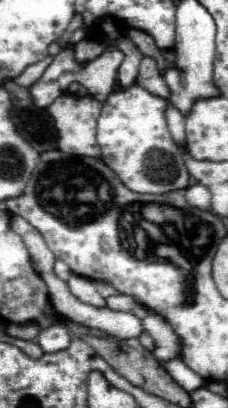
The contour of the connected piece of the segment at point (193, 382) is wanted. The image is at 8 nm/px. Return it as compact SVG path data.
M175 357L175 359L169 359L169 361L163 361L163 363L159 363L169 375L171 375L171 379L177 383L177 385L181 385L185 391L195 391L197 387L201 387L205 381L203 379L199 379L199 375L195 375L195 371L191 371L179 357Z

